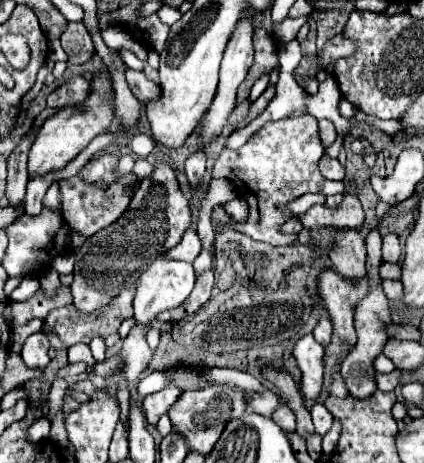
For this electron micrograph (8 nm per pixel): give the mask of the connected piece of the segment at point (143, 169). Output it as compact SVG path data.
M142 158L137 159L133 167L133 172L140 179L149 177L153 170L154 167L147 160Z

